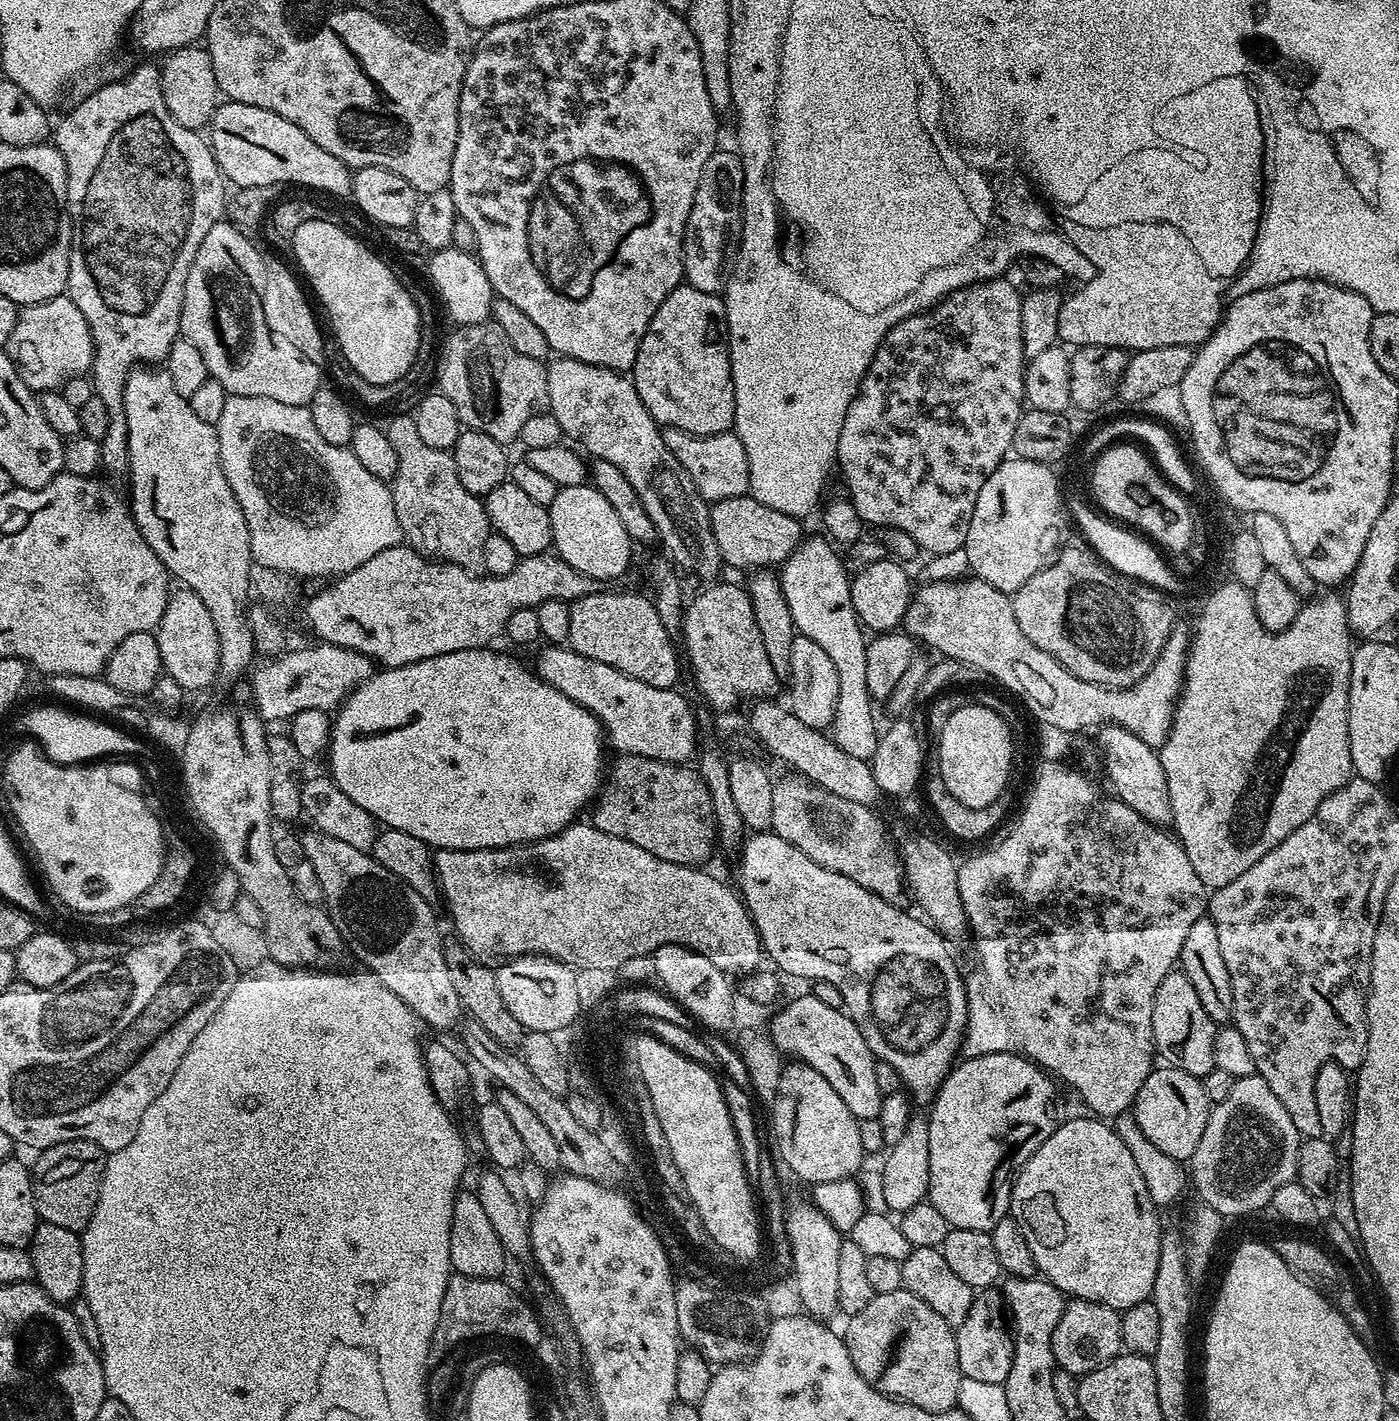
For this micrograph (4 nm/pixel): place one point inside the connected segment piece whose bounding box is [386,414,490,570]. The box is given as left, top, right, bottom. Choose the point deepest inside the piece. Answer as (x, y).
(438, 517)

